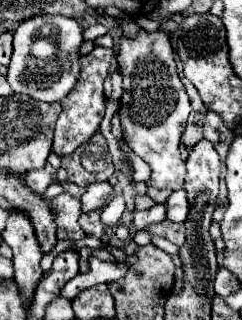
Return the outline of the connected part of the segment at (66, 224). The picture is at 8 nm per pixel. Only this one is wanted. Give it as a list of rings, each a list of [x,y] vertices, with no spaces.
[[[61,193],[55,199],[47,199],[45,195],[41,195],[41,199],[49,205],[53,217],[55,217],[57,239],[81,241],[85,237],[83,229],[77,223],[77,219],[81,215],[81,203],[79,203],[79,199],[71,197],[69,193]]]

